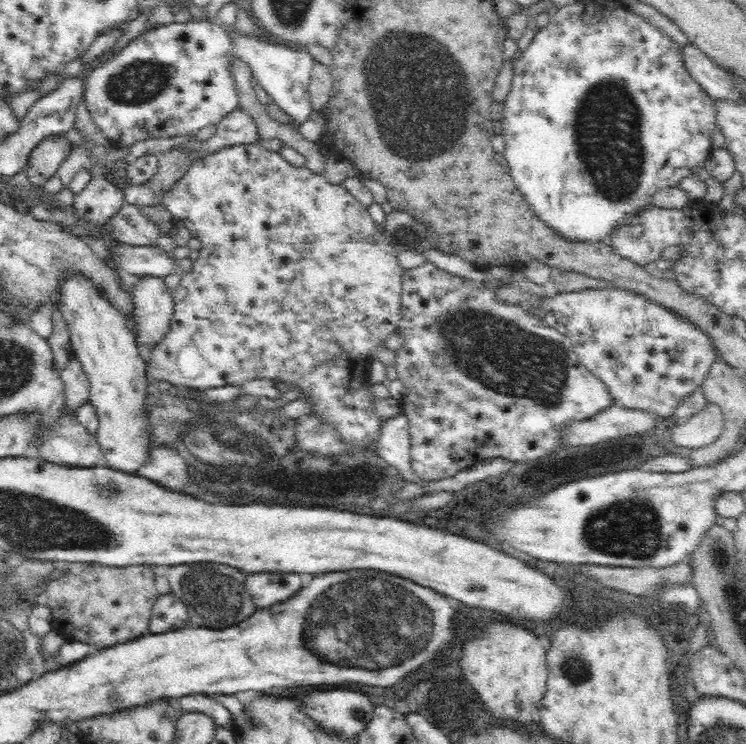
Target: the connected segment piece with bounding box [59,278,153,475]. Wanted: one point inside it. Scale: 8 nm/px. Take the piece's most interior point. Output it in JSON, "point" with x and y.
{"point":[116,367]}

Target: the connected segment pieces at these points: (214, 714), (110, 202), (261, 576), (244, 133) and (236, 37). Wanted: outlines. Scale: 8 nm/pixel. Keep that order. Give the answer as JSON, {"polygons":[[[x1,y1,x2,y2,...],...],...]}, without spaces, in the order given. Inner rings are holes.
{"polygons":[[[191,695,181,700,183,712,200,713,209,716,214,726,233,727,231,711,221,702,221,696]],[[93,173,86,188,75,195,74,205,79,212,95,222,102,224,125,204,124,192,99,173]],[[284,572,250,573,243,584,256,610,266,610,290,600,300,590,300,578]],[[238,107,217,124,216,134,212,138,196,145,202,149,200,156,204,156,219,148,256,142,259,142,257,124,246,110]],[[222,24,230,38,231,47,235,56,251,68,252,76,262,85,267,94,290,116,294,124,304,124,313,113,309,80,311,68,315,63,312,56,306,51,292,50,284,44,275,44,274,41,262,41,259,37,250,37,236,32,234,25]]]}

